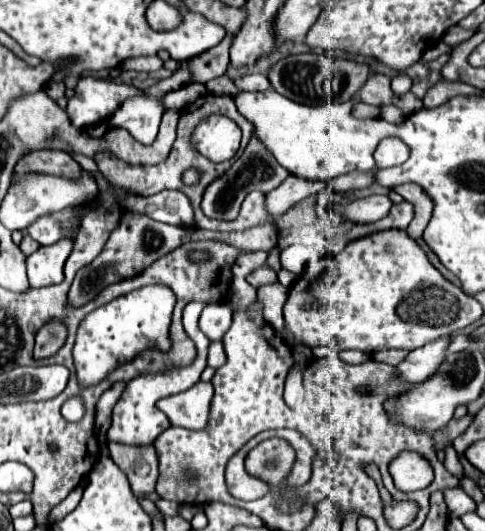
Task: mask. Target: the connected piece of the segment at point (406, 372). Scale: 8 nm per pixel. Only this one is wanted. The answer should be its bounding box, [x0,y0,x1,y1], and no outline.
[398,335,452,383]

